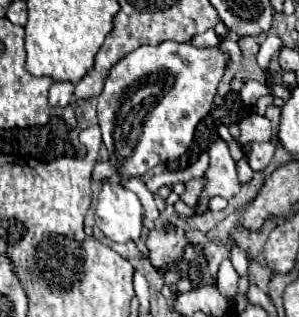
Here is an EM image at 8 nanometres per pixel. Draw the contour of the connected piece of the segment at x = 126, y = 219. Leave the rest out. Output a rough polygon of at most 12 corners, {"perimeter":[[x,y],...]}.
{"perimeter":[[103,181],[95,225],[117,243],[141,235],[143,207]]}

